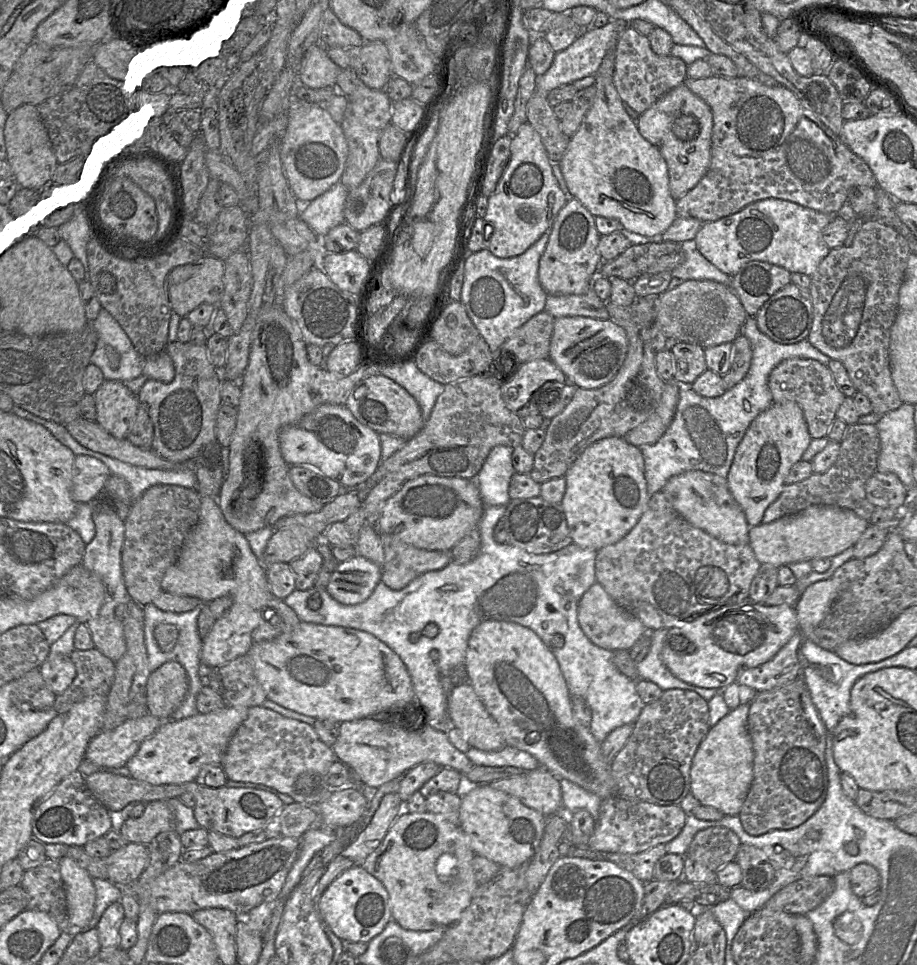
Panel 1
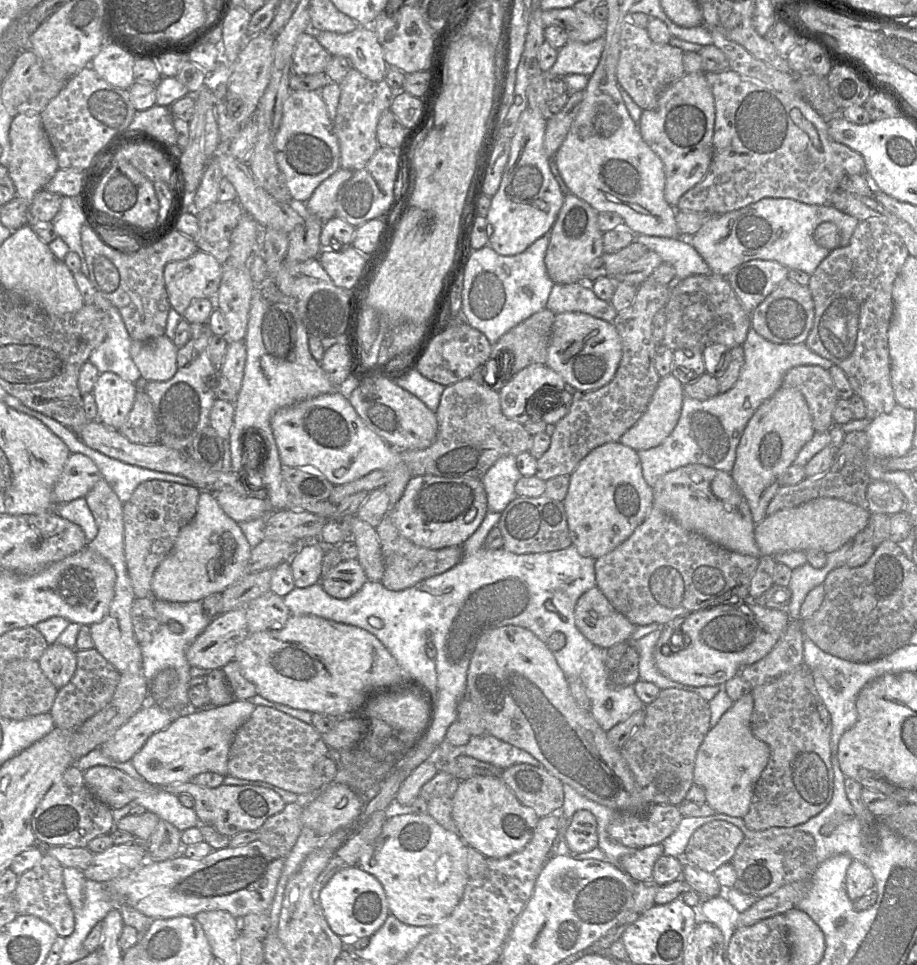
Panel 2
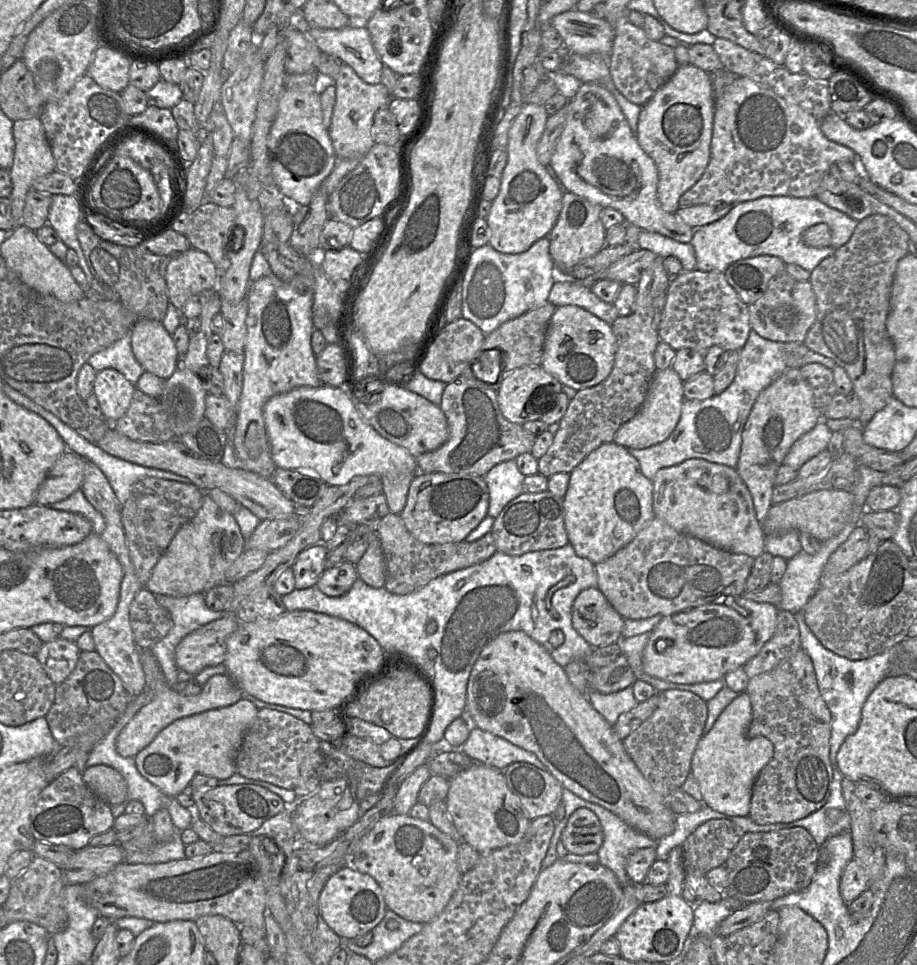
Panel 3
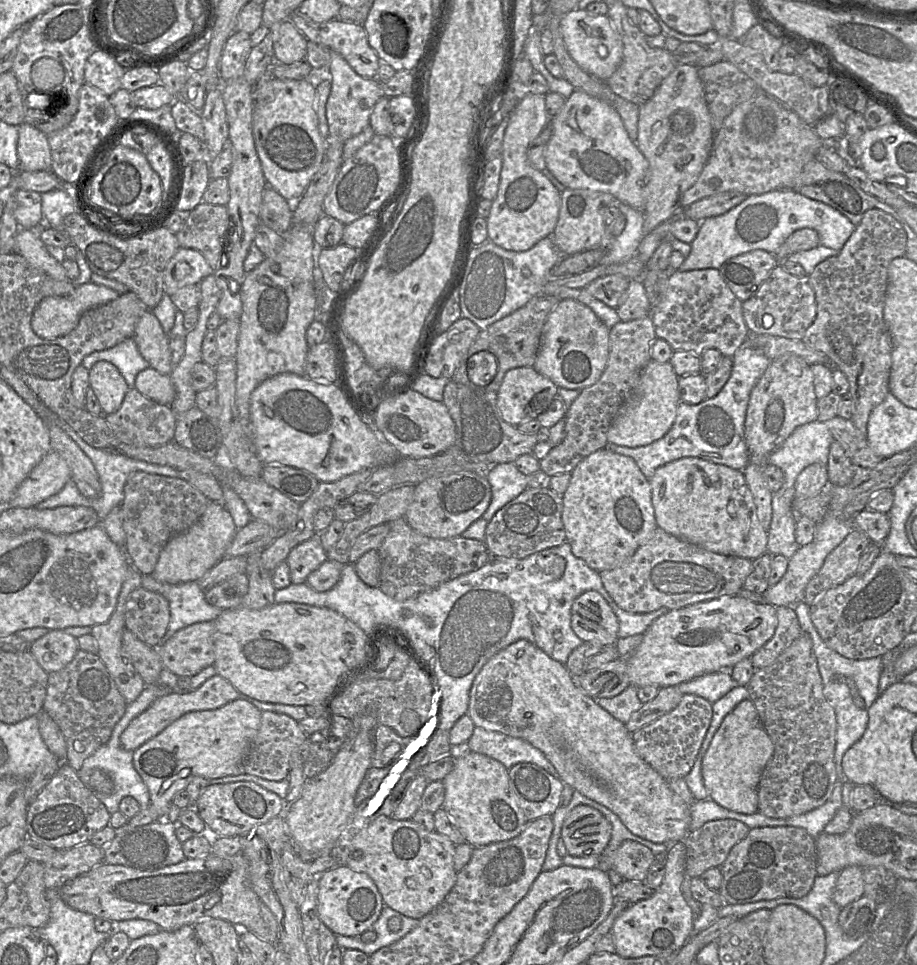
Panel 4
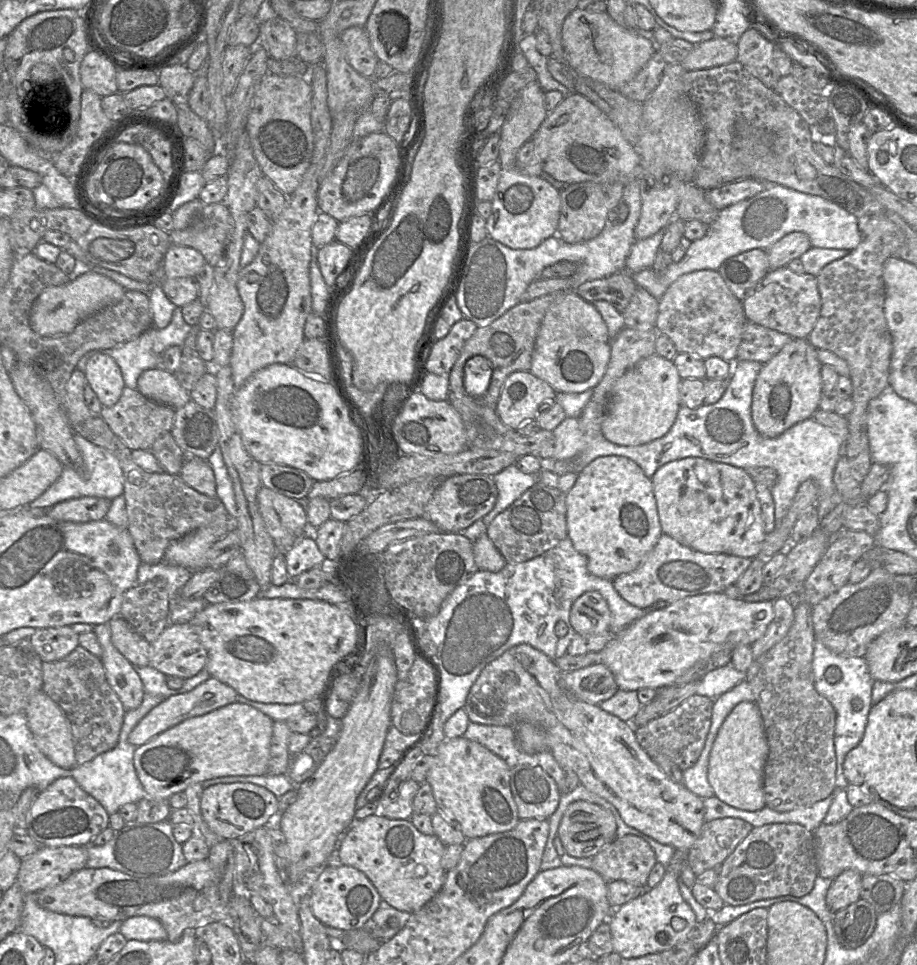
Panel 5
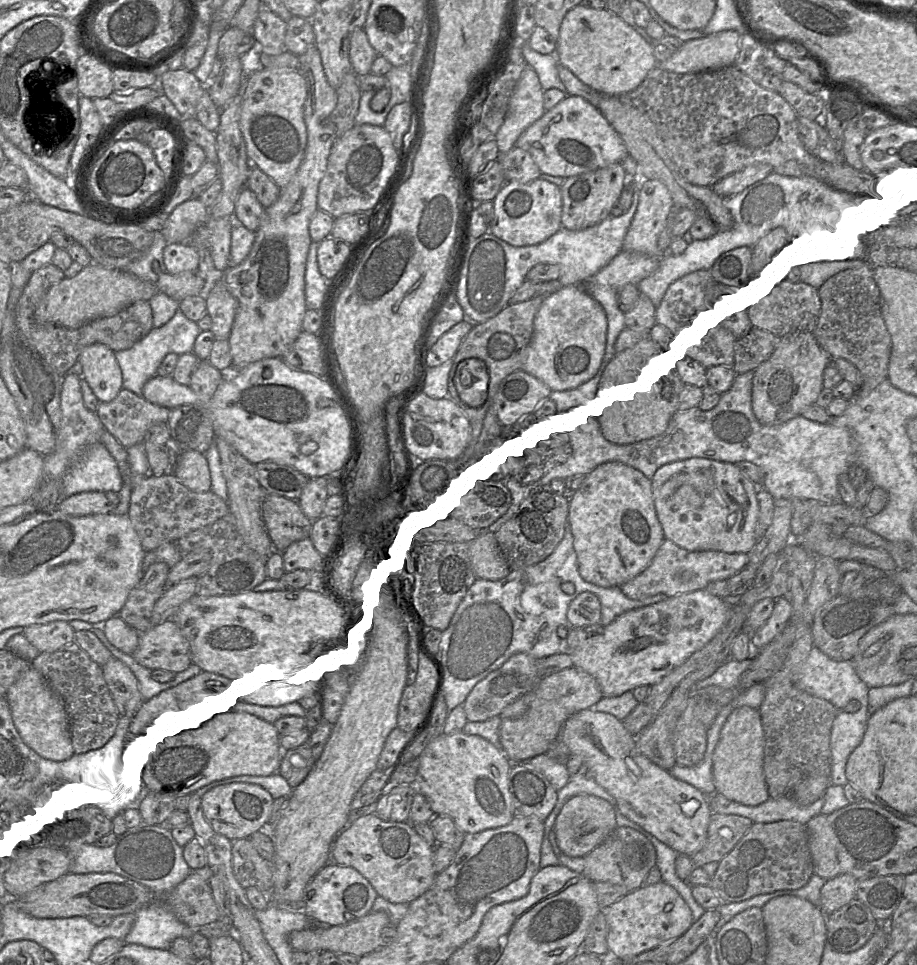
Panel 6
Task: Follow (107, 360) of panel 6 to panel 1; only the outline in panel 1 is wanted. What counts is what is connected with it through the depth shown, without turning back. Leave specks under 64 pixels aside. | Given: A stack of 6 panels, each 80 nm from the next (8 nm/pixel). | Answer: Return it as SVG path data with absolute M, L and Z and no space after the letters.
M105 379L93 396L95 421L113 437L126 439L140 405L137 395L123 382Z

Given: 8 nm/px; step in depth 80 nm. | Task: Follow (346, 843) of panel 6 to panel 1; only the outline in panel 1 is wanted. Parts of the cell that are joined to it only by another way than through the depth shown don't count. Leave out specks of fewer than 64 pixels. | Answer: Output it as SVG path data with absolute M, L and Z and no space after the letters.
M405 808L391 825L381 844L367 856L362 867L385 887L389 896L391 916L402 928L412 931L430 931L448 927L457 921L469 906L478 887L472 859L475 853L460 826L430 812L410 813Z

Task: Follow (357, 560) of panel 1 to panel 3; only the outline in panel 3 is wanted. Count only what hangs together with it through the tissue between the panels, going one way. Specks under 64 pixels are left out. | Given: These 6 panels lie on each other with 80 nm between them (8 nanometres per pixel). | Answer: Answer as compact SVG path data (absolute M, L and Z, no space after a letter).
M346 561L325 569L316 586L329 597L339 597L351 589L358 577L356 565Z

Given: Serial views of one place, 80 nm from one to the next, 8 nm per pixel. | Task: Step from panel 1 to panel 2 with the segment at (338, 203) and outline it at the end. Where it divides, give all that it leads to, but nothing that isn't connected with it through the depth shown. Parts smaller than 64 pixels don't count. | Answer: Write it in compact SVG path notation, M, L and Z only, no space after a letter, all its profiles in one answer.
M339 168L330 177L324 180L306 202L308 211L323 222L335 217L338 190L352 175L353 171Z

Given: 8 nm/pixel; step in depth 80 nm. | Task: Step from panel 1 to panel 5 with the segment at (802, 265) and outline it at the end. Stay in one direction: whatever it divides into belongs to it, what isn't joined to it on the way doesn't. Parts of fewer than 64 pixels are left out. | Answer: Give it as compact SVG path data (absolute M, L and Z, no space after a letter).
M769 185L755 196L720 210L717 219L708 226L706 235L701 239L692 241L685 256L679 262L672 262L663 272L655 273L649 268L632 273L631 276L636 286L644 288L659 300L668 287L681 275L698 270L717 270L726 259L752 249L767 250L791 232L804 232L809 237L811 248L803 253L799 259L802 261L805 273L816 277L823 267L847 256L862 240L858 219L854 215L820 196L805 194L782 185Z

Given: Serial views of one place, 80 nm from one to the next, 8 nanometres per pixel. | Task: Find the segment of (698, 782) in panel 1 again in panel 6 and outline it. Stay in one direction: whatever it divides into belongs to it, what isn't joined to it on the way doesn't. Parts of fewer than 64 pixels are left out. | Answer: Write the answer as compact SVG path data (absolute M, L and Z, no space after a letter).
M735 708L725 721L712 757L712 776L716 789L729 799L746 806L757 806L768 800L764 775L765 736L758 709Z

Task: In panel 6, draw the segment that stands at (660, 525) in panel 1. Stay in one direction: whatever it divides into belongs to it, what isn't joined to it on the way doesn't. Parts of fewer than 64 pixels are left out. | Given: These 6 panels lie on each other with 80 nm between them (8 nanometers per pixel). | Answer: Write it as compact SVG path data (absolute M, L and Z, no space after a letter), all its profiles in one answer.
M664 539L647 568L630 581L620 586L630 599L641 600L656 594L667 597L703 590L713 581L728 580L745 568L749 553L726 553L722 551L688 551L674 542Z

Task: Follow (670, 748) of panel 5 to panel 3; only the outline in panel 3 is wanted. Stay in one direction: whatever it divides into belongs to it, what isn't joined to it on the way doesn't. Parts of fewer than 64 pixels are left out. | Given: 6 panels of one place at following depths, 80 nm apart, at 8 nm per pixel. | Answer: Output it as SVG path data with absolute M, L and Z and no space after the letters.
M667 689L658 693L659 702L651 717L632 731L623 740L623 745L630 758L649 781L653 789L668 799L673 791L682 788L691 773L692 758L703 736L708 718L708 707L707 702L691 691Z

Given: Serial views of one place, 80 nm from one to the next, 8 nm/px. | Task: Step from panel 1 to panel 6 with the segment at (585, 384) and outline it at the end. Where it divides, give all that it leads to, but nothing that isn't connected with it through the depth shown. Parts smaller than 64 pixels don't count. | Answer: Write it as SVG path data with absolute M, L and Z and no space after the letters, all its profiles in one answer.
M562 286L555 293L545 296L535 315L533 334L522 370L543 382L552 392L574 390L598 374L606 351L607 330L607 317L598 301L581 286Z

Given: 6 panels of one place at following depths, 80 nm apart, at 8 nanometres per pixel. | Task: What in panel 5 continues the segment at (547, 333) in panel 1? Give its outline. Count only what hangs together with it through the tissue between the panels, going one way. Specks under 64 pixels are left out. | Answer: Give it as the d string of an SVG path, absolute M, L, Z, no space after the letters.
M558 291L543 295L529 302L520 302L506 311L498 319L485 327L478 327L474 334L465 342L463 349L449 373L449 390L459 399L468 395L464 389L464 365L472 356L480 355L491 362L492 376L486 393L475 398L476 402L496 408L506 378L516 371L529 371L536 337L543 317L548 308L561 299L567 291Z

